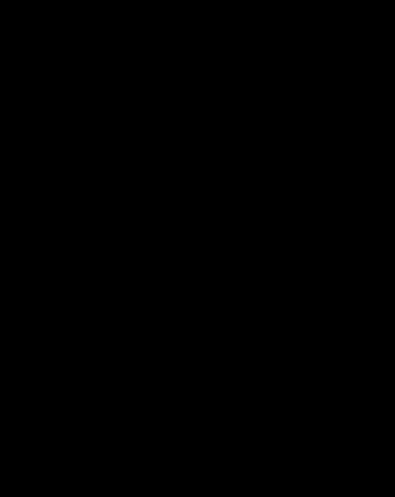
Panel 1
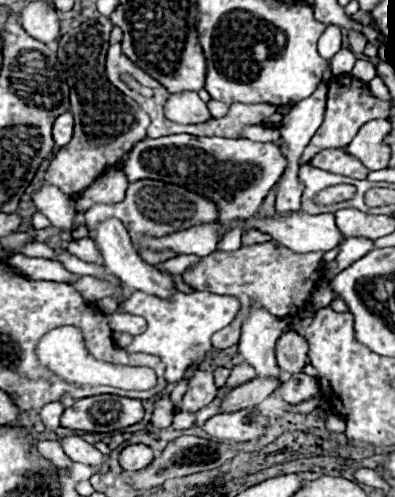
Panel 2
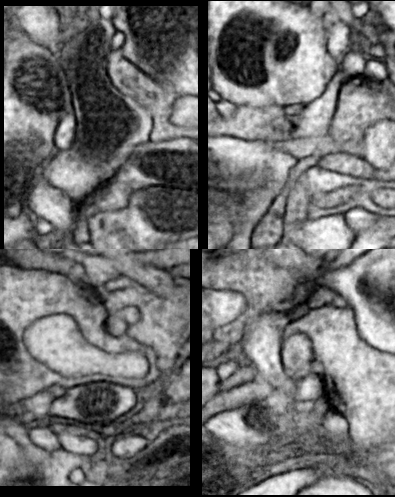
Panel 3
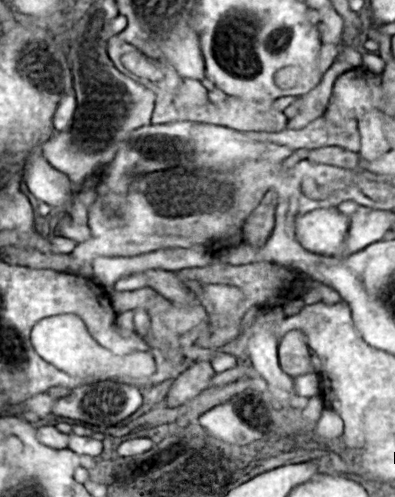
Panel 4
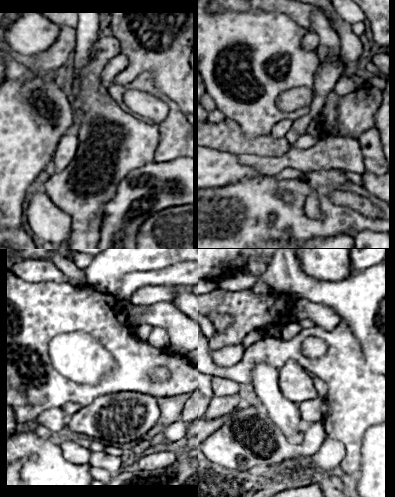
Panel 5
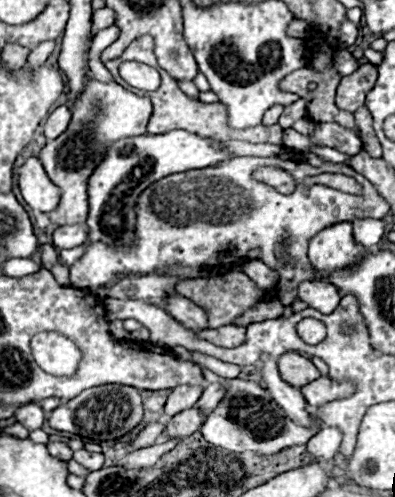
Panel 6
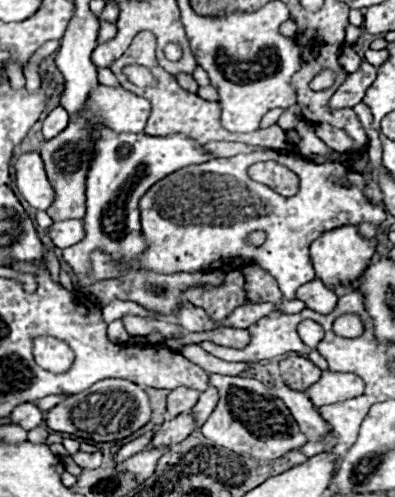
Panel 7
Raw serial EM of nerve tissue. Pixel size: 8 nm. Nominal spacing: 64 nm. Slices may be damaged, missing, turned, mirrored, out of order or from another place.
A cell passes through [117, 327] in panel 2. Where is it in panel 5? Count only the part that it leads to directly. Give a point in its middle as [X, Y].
[160, 339]

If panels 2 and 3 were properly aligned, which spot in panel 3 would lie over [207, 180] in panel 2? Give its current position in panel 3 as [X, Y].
[217, 181]

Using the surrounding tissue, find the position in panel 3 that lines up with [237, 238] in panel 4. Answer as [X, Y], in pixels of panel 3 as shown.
[245, 247]

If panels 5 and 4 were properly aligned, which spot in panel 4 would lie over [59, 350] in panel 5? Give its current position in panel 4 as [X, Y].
[41, 335]

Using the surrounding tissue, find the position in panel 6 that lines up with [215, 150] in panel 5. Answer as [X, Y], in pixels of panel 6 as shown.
[209, 135]

